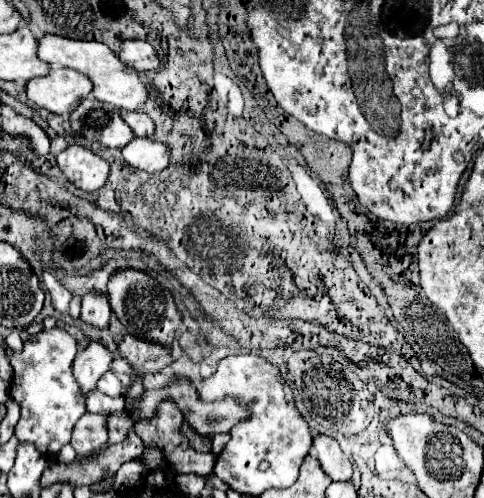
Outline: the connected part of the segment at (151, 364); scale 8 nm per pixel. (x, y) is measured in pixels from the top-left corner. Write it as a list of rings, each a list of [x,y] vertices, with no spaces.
[[[130,334],[122,336],[118,352],[132,366],[132,390],[126,396],[126,412],[136,422],[136,396],[140,396],[142,392],[142,376],[162,370],[174,358],[168,352],[168,348],[162,348],[160,344],[152,344],[146,340],[138,340]]]

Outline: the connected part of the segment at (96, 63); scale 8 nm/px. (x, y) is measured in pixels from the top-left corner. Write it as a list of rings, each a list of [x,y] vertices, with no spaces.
[[[44,34],[42,38],[38,38],[38,56],[50,66],[72,68],[88,76],[94,84],[92,96],[100,102],[114,104],[118,110],[138,110],[146,102],[148,92],[144,84],[138,80],[138,74],[132,68],[124,66],[118,60],[118,56],[102,42],[94,42],[94,40],[88,42],[88,40],[74,40],[74,38],[64,38],[56,34]]]

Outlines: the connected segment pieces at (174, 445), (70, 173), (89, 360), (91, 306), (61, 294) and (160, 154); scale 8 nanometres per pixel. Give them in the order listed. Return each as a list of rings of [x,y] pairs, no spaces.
[[[160,404],[156,420],[138,420],[134,432],[148,444],[164,450],[170,466],[182,474],[208,474],[214,468],[216,456],[212,452],[196,452],[188,446],[186,438],[180,436],[182,414],[176,404]]]
[[[68,146],[62,154],[58,154],[58,166],[62,174],[80,190],[96,192],[106,184],[108,178],[108,162],[98,154],[82,146]]]
[[[90,342],[86,350],[82,350],[72,362],[72,374],[76,384],[80,386],[80,394],[88,396],[96,390],[98,378],[110,368],[112,354],[98,342]]]
[[[86,294],[82,298],[82,322],[96,326],[98,330],[104,330],[110,326],[110,318],[112,318],[112,310],[106,296]]]
[[[44,272],[44,284],[46,284],[48,292],[50,292],[52,306],[54,306],[58,312],[66,314],[66,312],[68,312],[68,304],[70,304],[70,300],[72,300],[72,294],[70,294],[50,272]]]
[[[134,138],[122,150],[122,156],[132,168],[138,168],[144,172],[164,170],[170,164],[168,148],[160,142],[150,140],[150,138]]]

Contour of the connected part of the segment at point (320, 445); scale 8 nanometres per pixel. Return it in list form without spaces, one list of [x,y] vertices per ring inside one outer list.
[[[326,434],[314,436],[314,452],[320,460],[322,470],[332,478],[332,482],[338,480],[352,480],[352,464],[342,454],[338,442]]]

